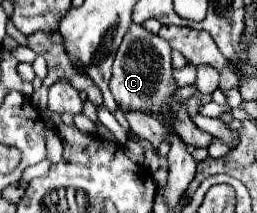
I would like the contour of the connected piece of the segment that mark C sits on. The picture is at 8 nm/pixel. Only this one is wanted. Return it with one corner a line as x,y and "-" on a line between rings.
133,23
119,45
119,51
113,61
113,75
111,75
111,93
121,107
123,113
127,111
143,111
147,115
169,119
177,135
187,145
207,147
211,145
213,137
207,131
201,131
189,117
185,101
175,101
173,95
177,93
179,85
173,79
173,65
171,65
171,45
163,41
163,37
149,33
143,25

